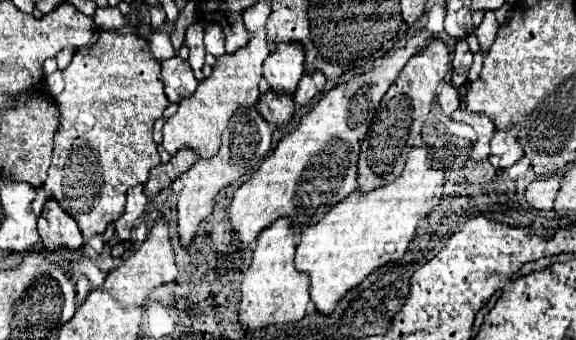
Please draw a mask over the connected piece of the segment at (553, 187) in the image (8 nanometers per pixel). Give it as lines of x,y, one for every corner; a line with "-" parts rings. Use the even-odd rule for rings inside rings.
552,173
542,177
540,181
530,183
526,189
526,199
536,209
550,209
554,205
558,189
560,189
560,175

